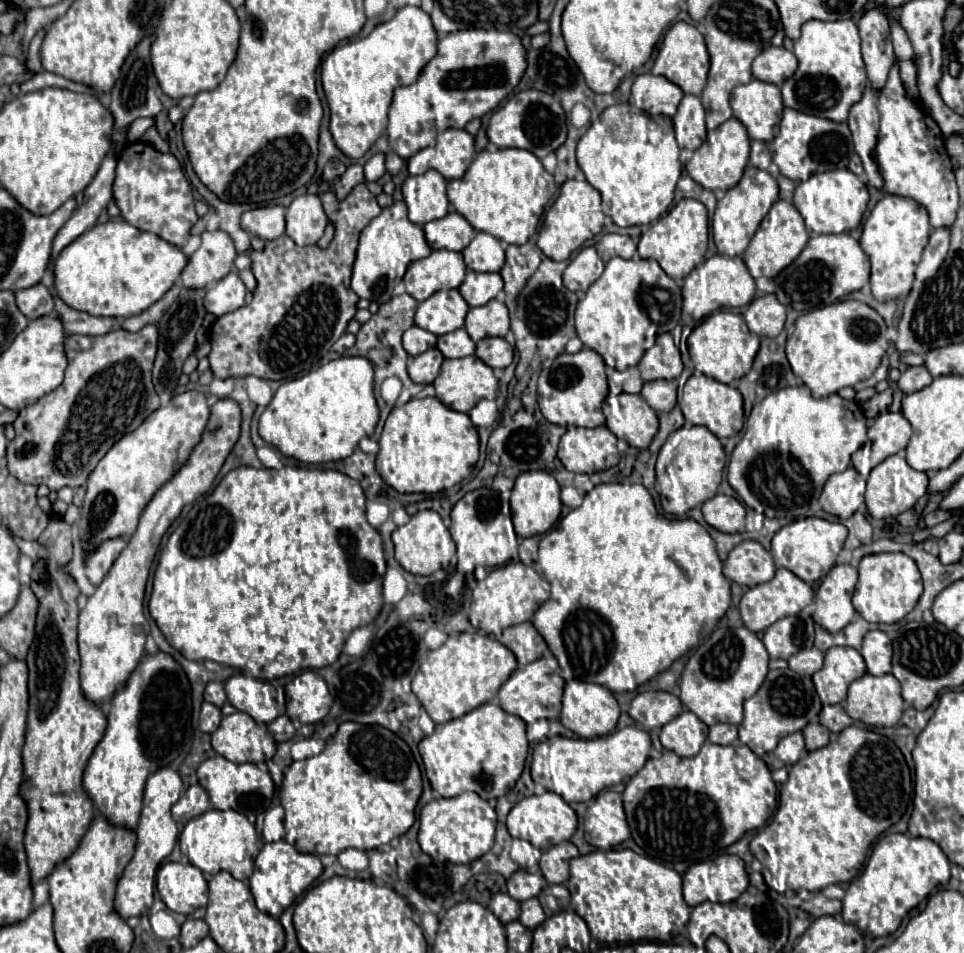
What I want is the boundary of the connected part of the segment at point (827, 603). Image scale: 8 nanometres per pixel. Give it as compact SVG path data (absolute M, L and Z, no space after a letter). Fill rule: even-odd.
M835 565L821 581L815 595L813 619L829 633L847 627L855 617L851 593L857 583L857 569L851 565Z

